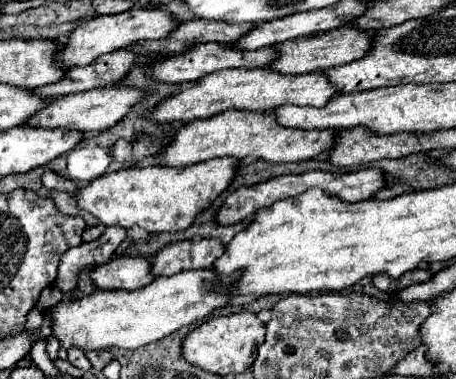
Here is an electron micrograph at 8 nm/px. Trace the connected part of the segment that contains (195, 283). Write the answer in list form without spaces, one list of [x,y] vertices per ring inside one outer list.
[[[211,269],[183,271],[171,277],[155,277],[151,285],[139,291],[93,291],[81,299],[65,297],[47,311],[51,317],[53,337],[63,349],[77,347],[81,351],[101,349],[137,349],[159,341],[173,331],[201,321],[229,299],[223,295],[203,295],[203,279],[211,279]]]

